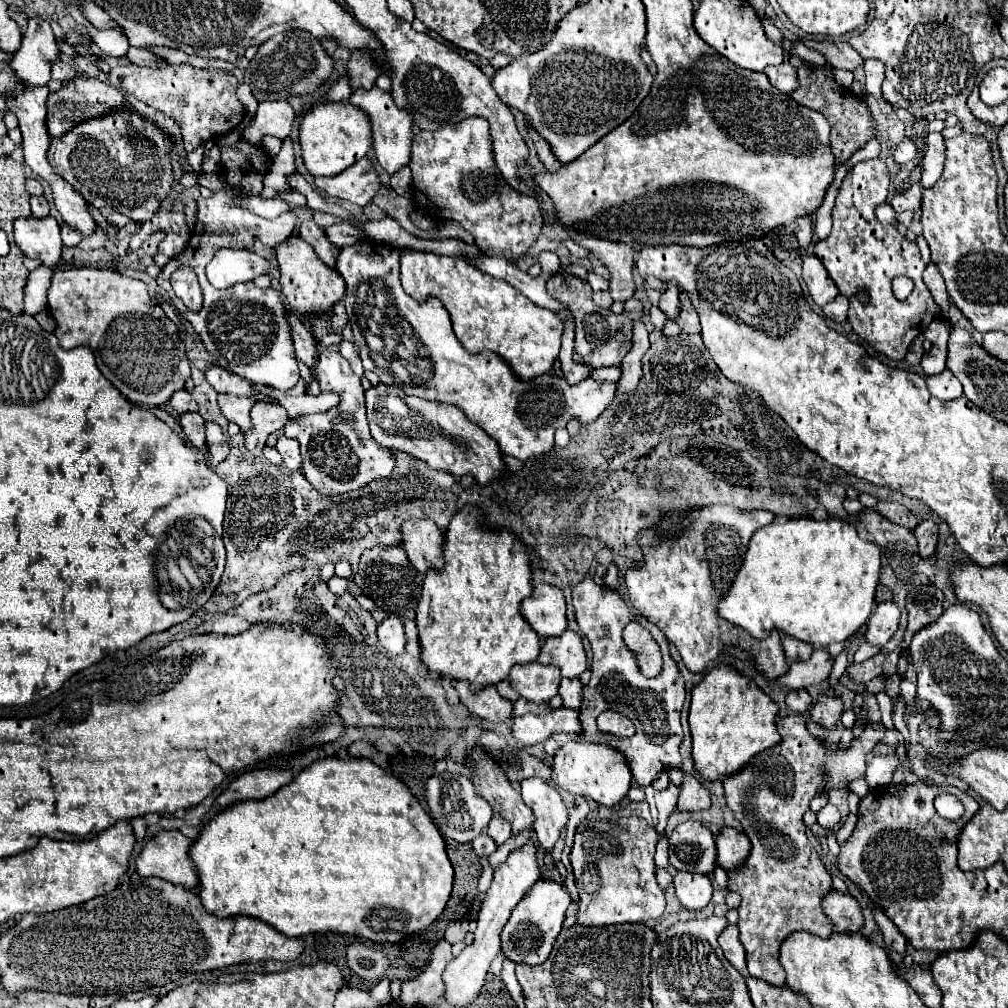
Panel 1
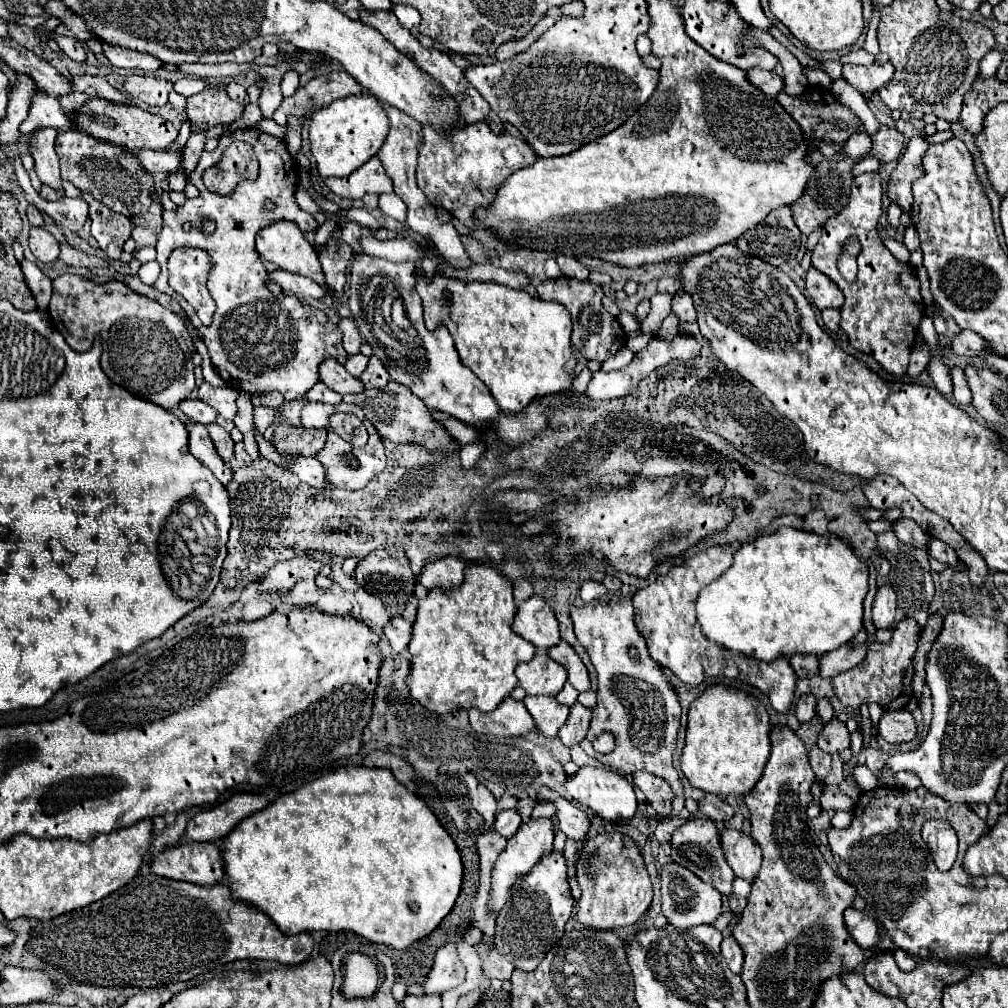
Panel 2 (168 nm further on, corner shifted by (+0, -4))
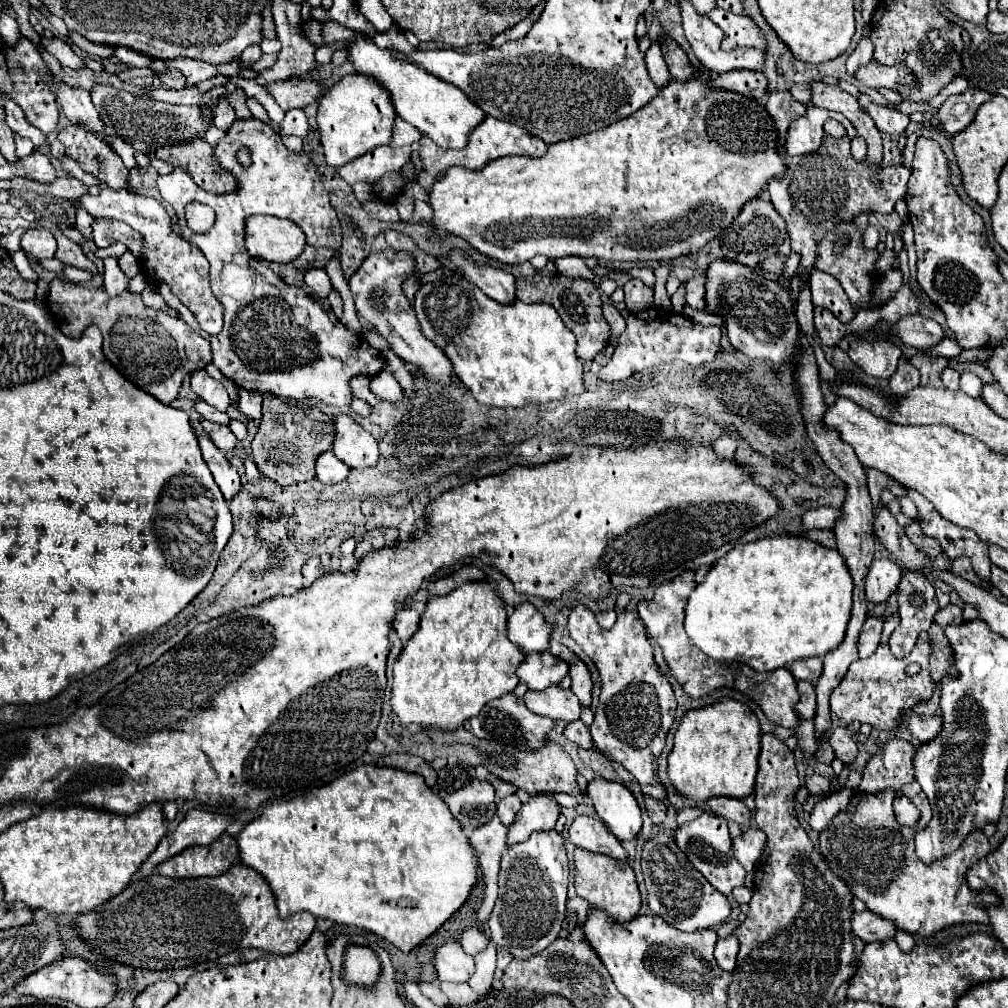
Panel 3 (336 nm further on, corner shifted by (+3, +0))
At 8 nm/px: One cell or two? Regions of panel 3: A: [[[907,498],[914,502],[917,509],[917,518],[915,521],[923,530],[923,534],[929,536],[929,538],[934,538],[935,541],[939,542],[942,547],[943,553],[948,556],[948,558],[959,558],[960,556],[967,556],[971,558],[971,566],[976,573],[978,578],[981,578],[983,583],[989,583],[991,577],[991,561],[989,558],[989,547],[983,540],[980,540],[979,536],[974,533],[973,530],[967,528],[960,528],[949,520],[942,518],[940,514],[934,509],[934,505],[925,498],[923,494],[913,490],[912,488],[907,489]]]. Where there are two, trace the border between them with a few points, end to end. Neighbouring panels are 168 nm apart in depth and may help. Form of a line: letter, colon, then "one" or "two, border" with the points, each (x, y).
A: one

